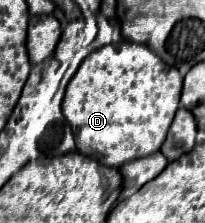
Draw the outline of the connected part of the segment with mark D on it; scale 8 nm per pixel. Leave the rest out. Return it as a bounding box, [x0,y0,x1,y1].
[63,40,181,168]

